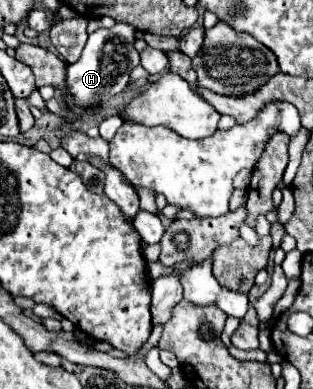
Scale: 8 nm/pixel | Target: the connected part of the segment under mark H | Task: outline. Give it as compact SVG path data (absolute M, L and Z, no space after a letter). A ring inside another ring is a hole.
M115 21L111 29L97 29L89 35L87 45L77 63L67 69L67 87L73 93L79 107L87 105L107 105L107 101L121 93L129 83L129 73L139 63L139 53L135 49L137 29L127 21Z

